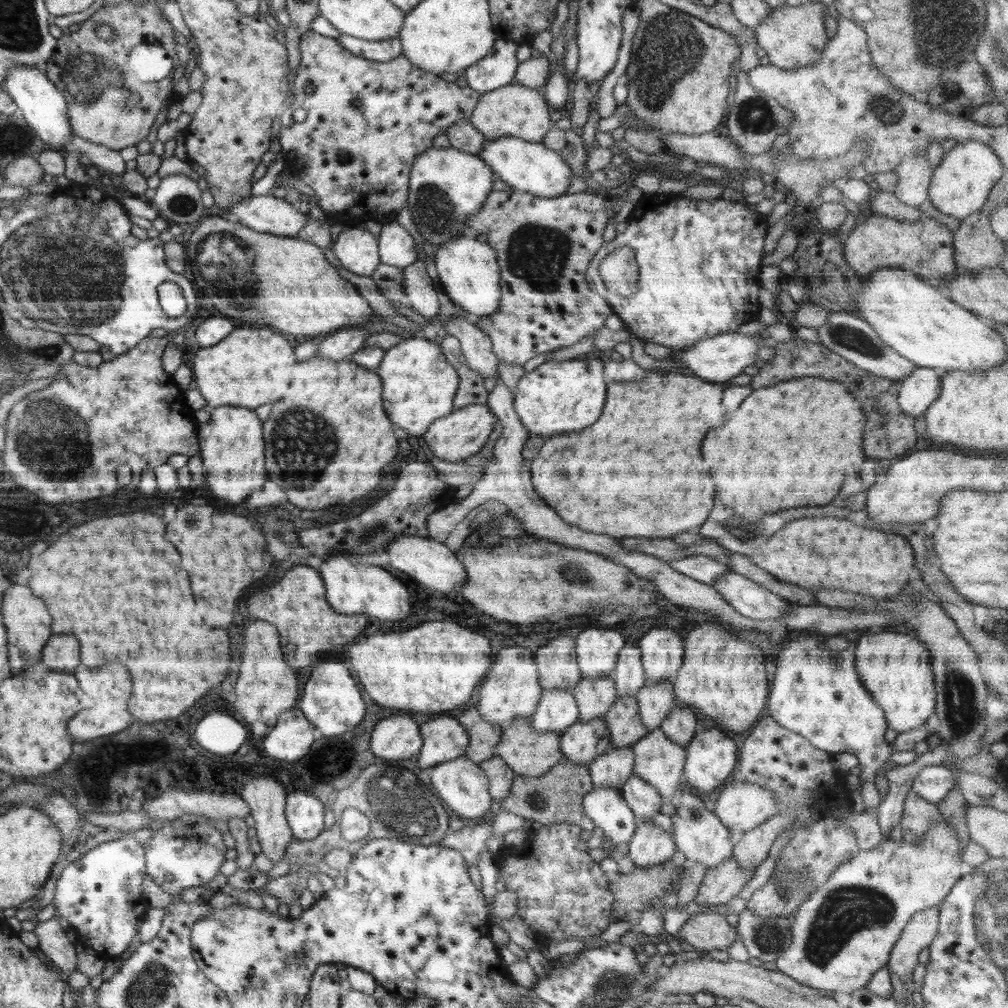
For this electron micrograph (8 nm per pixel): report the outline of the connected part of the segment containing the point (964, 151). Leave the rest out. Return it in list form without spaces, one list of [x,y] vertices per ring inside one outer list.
[[[976,140],[957,143],[944,153],[940,164],[933,169],[928,199],[944,214],[962,220],[981,210],[1005,170],[1004,164],[990,146]]]

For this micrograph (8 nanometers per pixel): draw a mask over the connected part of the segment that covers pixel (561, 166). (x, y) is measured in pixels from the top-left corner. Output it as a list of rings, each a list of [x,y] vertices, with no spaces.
[[[516,137],[486,140],[484,146],[478,150],[478,157],[482,158],[494,171],[494,175],[500,178],[502,184],[506,184],[511,190],[554,198],[566,195],[572,182],[573,170],[570,164],[566,163],[556,151],[546,148],[546,145],[540,142],[528,142]]]

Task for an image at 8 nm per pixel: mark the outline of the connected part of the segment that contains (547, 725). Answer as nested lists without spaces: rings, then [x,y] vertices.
[[[543,690],[542,698],[536,706],[536,712],[530,717],[534,730],[538,732],[558,732],[559,735],[578,722],[580,719],[579,708],[570,690]]]

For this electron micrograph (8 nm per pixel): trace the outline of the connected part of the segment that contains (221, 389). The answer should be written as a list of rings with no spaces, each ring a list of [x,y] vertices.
[[[238,328],[228,338],[210,348],[200,348],[194,366],[192,366],[194,382],[207,406],[246,406],[258,408],[262,404],[278,402],[290,384],[296,382],[298,362],[294,348],[286,338],[276,338],[270,328],[254,330],[254,328]]]

